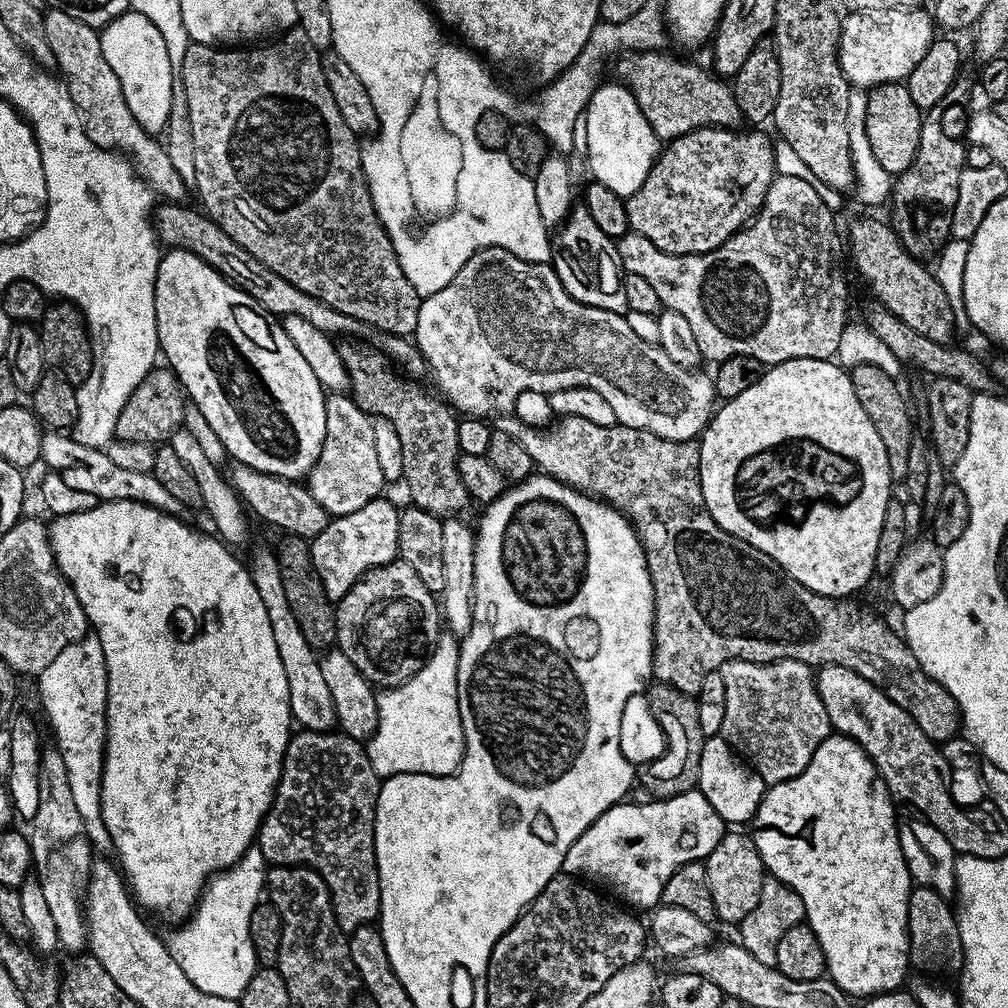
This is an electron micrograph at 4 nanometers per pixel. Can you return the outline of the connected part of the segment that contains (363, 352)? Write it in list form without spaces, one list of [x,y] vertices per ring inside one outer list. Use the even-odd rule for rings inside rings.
[[[352,338],[339,345],[340,357],[342,358],[342,362],[348,371],[348,386],[352,399],[355,400],[357,406],[361,408],[363,412],[368,413],[369,416],[385,420],[386,422],[390,422],[390,426],[394,426],[394,430],[398,434],[399,440],[402,442],[402,470],[404,471],[402,484],[405,484],[405,486],[408,487],[408,496],[410,499],[412,499],[409,501],[411,501],[415,507],[422,508],[435,516],[441,518],[455,517],[457,514],[460,514],[460,511],[462,511],[467,504],[470,504],[468,491],[466,490],[466,486],[462,486],[462,478],[458,474],[458,458],[462,453],[460,451],[460,447],[458,446],[458,426],[456,425],[456,421],[458,419],[457,413],[453,411],[453,409],[449,407],[449,405],[445,403],[445,401],[441,399],[439,395],[436,395],[437,397],[431,396],[431,394],[428,393],[422,385],[420,385],[423,383],[417,382],[415,379],[409,378],[407,375],[401,374],[399,371],[397,371],[392,361],[380,351],[379,347],[372,345],[371,348],[371,346],[368,344],[359,344],[360,342],[361,341],[359,339]]]

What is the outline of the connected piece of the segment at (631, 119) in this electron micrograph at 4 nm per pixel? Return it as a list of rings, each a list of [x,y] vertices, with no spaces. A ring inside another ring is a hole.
[[[601,83],[592,93],[588,111],[582,117],[582,132],[584,128],[591,179],[602,186],[610,186],[614,194],[627,198],[646,182],[646,174],[650,174],[662,142],[654,134],[650,122],[646,122],[631,90],[623,83],[615,83]]]

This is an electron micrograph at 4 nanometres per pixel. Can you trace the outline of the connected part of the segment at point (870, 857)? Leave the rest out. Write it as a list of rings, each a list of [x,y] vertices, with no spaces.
[[[833,734],[825,738],[814,750],[814,758],[798,774],[781,784],[773,784],[767,789],[750,821],[750,835],[758,854],[762,858],[767,875],[774,880],[780,880],[788,888],[792,888],[802,898],[802,906],[806,922],[818,934],[818,942],[822,942],[822,954],[826,958],[826,972],[833,982],[840,987],[849,997],[867,998],[876,996],[879,992],[895,992],[901,987],[904,979],[909,979],[910,961],[908,958],[908,899],[913,890],[912,875],[908,873],[906,858],[902,854],[900,845],[900,825],[897,805],[894,803],[886,782],[878,774],[871,758],[864,753],[862,746],[858,746],[849,736]]]

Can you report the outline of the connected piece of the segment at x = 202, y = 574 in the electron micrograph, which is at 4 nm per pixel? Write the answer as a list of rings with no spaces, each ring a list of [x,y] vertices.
[[[106,500],[98,502],[90,510],[70,514],[69,516],[57,516],[50,524],[50,543],[52,546],[52,557],[56,560],[56,566],[60,569],[61,576],[72,584],[74,594],[78,594],[78,602],[82,602],[82,610],[86,614],[89,625],[94,629],[94,635],[102,642],[102,654],[106,654],[106,670],[108,671],[108,705],[106,706],[106,722],[108,723],[108,737],[104,743],[104,773],[102,774],[102,786],[100,787],[100,801],[102,802],[102,822],[112,839],[114,852],[120,855],[118,859],[119,867],[122,869],[122,876],[134,897],[135,903],[141,909],[149,908],[152,912],[157,912],[160,916],[173,916],[176,922],[183,921],[191,917],[198,901],[200,893],[204,891],[209,880],[218,872],[223,872],[226,868],[231,868],[237,864],[249,848],[253,847],[257,839],[260,824],[264,821],[264,815],[268,813],[268,808],[272,804],[272,796],[276,792],[276,784],[280,780],[280,771],[284,765],[284,755],[288,749],[290,731],[288,727],[293,727],[294,721],[290,710],[290,686],[286,686],[286,670],[282,670],[282,658],[278,658],[278,646],[274,643],[274,633],[270,630],[270,618],[266,614],[266,606],[262,602],[262,597],[258,594],[258,586],[254,586],[251,571],[235,556],[233,549],[225,544],[223,540],[215,535],[203,536],[200,532],[195,532],[185,521],[178,516],[172,516],[168,512],[163,512],[157,508],[151,508],[149,504],[134,502],[133,500]]]

